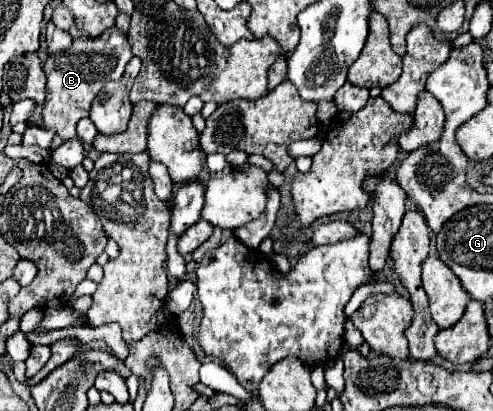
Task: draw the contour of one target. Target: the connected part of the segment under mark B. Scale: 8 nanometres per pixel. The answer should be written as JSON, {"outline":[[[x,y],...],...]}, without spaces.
{"outline":[[[110,27],[106,35],[98,39],[74,39],[72,45],[58,53],[50,55],[44,63],[44,73],[48,77],[46,89],[48,99],[44,103],[44,127],[56,129],[56,133],[64,139],[76,137],[76,123],[82,117],[88,117],[92,99],[96,93],[112,79],[120,79],[124,75],[126,63],[132,59],[128,35],[122,33],[118,27]]]}

